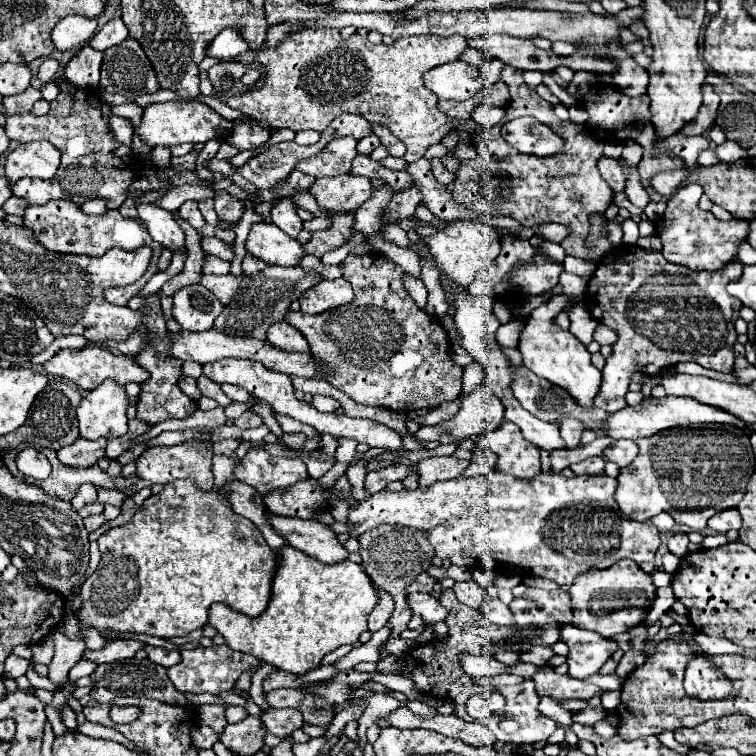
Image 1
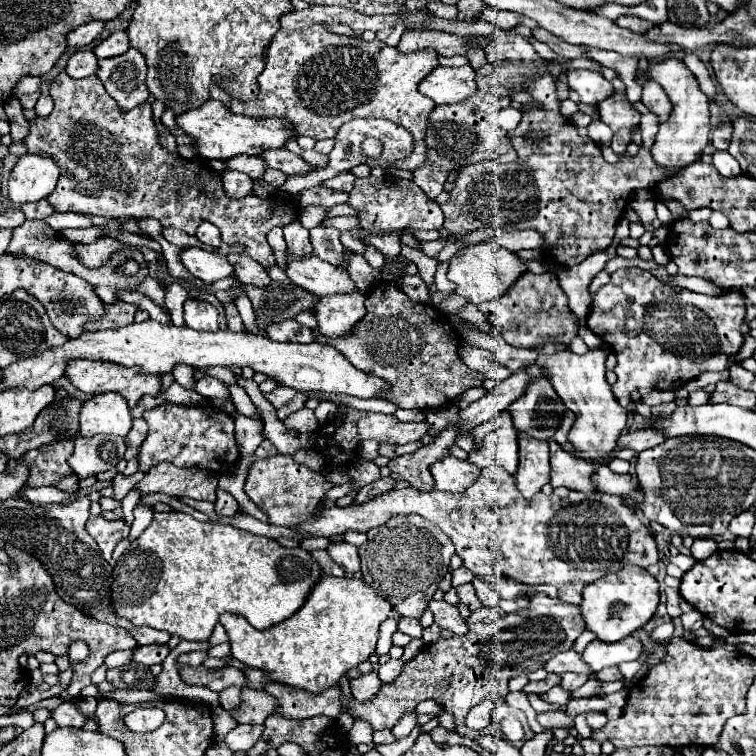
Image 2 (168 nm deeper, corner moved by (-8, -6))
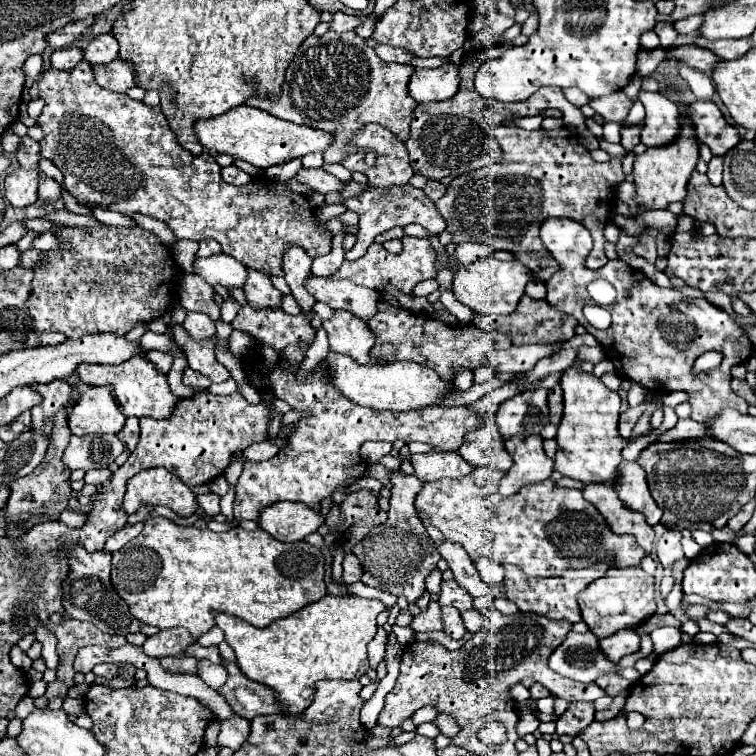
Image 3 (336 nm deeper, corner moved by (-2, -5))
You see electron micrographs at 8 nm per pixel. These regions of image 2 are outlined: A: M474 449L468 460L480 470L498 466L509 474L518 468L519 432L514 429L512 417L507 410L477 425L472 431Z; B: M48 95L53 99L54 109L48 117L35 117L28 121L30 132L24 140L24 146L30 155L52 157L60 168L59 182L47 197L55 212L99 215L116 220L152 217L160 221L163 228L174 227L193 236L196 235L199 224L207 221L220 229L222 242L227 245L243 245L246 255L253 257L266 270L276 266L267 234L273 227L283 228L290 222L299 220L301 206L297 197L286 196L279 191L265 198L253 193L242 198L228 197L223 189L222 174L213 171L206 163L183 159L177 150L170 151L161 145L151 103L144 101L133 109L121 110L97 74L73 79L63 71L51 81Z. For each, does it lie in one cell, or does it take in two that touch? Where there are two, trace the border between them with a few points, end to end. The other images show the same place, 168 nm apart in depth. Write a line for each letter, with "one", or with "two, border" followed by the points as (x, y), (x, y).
A: one
B: one

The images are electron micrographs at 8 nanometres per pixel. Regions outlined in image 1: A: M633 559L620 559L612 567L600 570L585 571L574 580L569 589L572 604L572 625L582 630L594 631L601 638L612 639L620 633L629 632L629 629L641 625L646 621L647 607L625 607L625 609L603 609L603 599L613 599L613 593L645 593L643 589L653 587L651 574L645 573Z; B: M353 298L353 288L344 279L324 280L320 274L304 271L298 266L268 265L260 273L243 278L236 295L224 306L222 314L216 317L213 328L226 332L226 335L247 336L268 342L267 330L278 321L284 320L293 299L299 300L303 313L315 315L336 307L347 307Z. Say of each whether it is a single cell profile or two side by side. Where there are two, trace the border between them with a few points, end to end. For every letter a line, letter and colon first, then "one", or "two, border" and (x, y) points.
A: one
B: two, border (323, 280), (321, 279), (309, 287), (298, 299)

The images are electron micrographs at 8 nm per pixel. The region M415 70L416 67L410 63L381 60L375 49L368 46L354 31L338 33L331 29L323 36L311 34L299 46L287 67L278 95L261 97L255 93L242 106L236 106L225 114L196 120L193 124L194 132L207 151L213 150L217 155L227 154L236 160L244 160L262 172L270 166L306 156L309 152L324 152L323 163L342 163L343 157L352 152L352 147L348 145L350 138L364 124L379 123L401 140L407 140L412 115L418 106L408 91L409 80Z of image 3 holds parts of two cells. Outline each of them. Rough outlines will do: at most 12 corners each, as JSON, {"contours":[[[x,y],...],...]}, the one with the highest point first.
{"contours":[[[354,31],[303,41],[278,95],[246,106],[329,132],[379,123],[407,140],[410,63]],[[246,103],[196,120],[217,155],[270,166],[324,152],[329,132]]]}

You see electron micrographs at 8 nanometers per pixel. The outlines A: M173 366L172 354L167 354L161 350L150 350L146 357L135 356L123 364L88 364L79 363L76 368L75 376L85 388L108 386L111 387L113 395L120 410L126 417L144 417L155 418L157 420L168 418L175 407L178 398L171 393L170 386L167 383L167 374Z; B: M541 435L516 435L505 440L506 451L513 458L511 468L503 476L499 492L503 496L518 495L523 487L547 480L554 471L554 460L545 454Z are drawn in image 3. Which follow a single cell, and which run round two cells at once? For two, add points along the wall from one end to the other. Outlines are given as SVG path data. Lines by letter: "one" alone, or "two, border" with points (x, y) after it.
A: two, border (145, 357), (156, 367), (166, 375)
B: one

